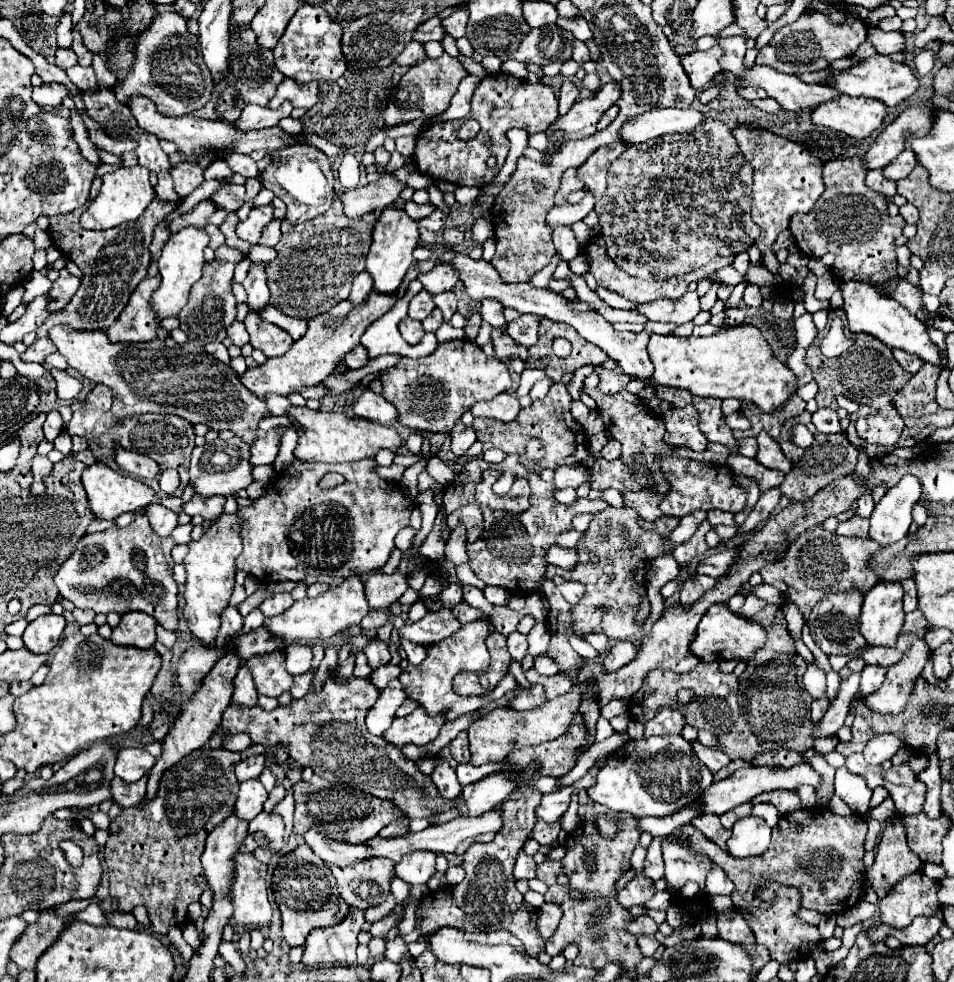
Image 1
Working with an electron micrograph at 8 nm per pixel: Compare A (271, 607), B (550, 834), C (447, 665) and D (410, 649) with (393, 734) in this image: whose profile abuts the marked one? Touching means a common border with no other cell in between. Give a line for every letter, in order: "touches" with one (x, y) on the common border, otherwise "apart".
A: apart
B: apart
C: touches (435, 714)
D: apart

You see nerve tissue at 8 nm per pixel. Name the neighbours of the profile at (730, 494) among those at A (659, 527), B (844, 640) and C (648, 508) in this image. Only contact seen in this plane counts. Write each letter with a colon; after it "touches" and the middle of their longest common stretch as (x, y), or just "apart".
A: touches (671, 515)
B: apart
C: touches (659, 506)

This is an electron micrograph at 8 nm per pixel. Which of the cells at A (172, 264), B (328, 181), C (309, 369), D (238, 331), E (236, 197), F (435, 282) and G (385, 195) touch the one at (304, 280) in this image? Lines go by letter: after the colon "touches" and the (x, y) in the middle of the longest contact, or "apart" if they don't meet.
A: apart
B: touches (311, 218)
C: touches (328, 310)
D: apart
E: apart
F: apart
G: touches (346, 213)

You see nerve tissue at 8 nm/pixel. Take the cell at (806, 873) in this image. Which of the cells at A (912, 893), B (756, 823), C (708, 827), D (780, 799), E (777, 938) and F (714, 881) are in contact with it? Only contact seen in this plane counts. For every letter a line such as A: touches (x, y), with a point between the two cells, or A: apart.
A: apart
B: touches (757, 854)
C: touches (708, 838)
D: touches (792, 811)
E: touches (796, 888)
F: touches (726, 876)

